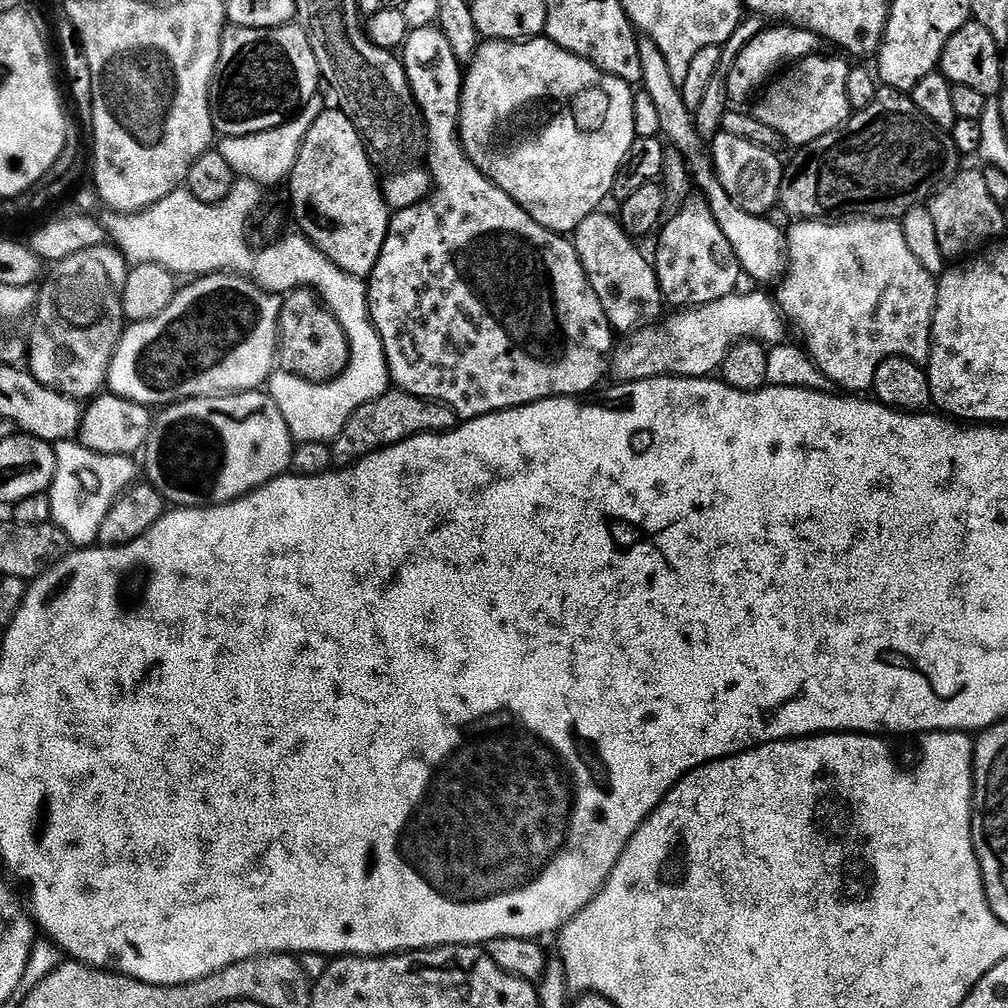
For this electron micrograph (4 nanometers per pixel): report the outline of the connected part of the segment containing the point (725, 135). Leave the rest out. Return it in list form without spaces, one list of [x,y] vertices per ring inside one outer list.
[[[719,131],[715,136],[711,137],[712,144],[712,160],[710,156],[710,164],[712,162],[714,175],[718,177],[722,186],[726,190],[726,194],[730,194],[730,198],[739,208],[746,210],[755,216],[767,217],[768,211],[774,209],[780,203],[780,187],[784,185],[786,179],[786,171],[780,165],[780,160],[776,157],[777,153],[770,148],[763,148],[757,144],[748,144],[746,138],[740,138],[726,131]]]

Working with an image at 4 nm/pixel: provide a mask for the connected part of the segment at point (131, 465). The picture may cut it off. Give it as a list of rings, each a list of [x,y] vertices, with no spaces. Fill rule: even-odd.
[[[75,439],[59,441],[55,449],[56,473],[52,487],[47,491],[52,511],[51,523],[64,531],[69,545],[95,545],[100,539],[100,527],[106,514],[110,514],[114,502],[137,479],[137,461],[131,456],[107,456],[95,452]]]

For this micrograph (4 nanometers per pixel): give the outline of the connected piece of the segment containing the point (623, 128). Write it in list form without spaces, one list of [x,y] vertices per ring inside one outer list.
[[[547,38],[522,41],[484,40],[481,45],[481,48],[476,52],[476,57],[472,60],[472,65],[467,65],[466,71],[463,73],[463,86],[472,86],[472,94],[474,94],[474,90],[476,90],[478,84],[482,86],[484,78],[490,78],[490,76],[492,76],[490,68],[496,68],[496,66],[490,66],[490,62],[498,62],[498,60],[500,60],[500,62],[506,62],[506,60],[510,60],[512,56],[514,56],[514,58],[530,56],[530,80],[536,82],[536,84],[530,84],[530,94],[540,94],[540,96],[534,96],[534,98],[526,100],[526,102],[520,104],[518,108],[514,108],[508,116],[498,118],[492,126],[482,126],[482,128],[486,128],[486,130],[478,130],[478,122],[474,122],[474,116],[472,116],[472,114],[476,114],[476,110],[468,110],[468,106],[466,106],[466,139],[462,141],[463,151],[469,160],[478,162],[479,167],[483,169],[493,184],[497,184],[506,194],[510,194],[510,198],[514,198],[519,204],[523,204],[524,209],[527,210],[542,227],[549,228],[552,232],[557,234],[572,234],[587,215],[597,211],[597,209],[603,205],[600,203],[602,203],[604,199],[609,199],[609,197],[612,196],[612,187],[618,178],[620,168],[624,165],[624,159],[630,154],[632,143],[634,143],[637,138],[635,132],[635,95],[633,85],[626,83],[624,80],[614,78],[613,76],[607,76],[605,72],[600,71],[600,69],[596,68],[590,62],[586,62],[566,50],[562,50],[555,42]]]

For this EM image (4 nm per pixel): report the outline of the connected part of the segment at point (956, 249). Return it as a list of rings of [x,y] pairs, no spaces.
[[[961,171],[947,186],[941,187],[938,194],[926,205],[930,218],[934,218],[938,246],[948,262],[959,261],[991,245],[997,238],[1003,237],[1000,235],[1004,232],[1005,209],[998,202],[994,202],[994,198],[990,198],[983,171],[963,172]]]

